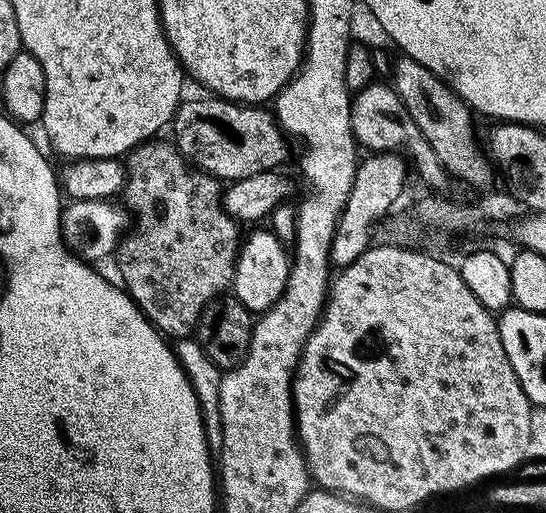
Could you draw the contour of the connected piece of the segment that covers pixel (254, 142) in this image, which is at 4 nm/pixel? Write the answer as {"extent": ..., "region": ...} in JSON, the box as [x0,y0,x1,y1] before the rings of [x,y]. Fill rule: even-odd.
{"extent":[171,95,290,183],"region":[[[212,95],[201,96],[205,97],[182,100],[171,122],[172,140],[188,164],[225,183],[282,168],[281,164],[289,157],[290,142],[268,108],[243,105]]]}

